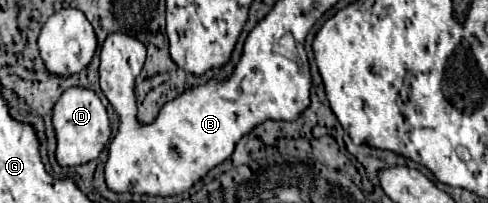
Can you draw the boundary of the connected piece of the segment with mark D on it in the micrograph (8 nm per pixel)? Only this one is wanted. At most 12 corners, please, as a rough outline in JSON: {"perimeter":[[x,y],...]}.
{"perimeter":[[68,88],[54,106],[60,166],[96,160],[110,140],[94,90]]}

